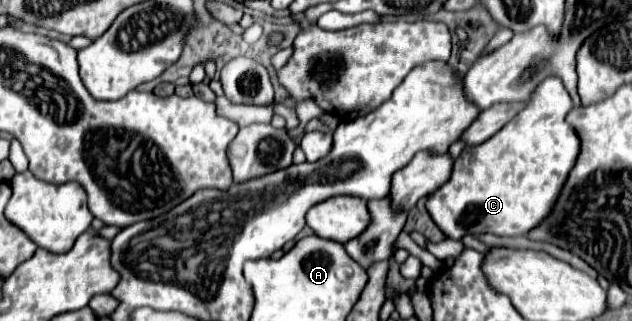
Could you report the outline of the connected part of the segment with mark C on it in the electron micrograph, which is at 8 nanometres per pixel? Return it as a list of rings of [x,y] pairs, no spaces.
[[[547,77],[529,99],[529,105],[491,141],[463,149],[451,179],[427,197],[427,211],[445,237],[461,239],[467,233],[525,235],[549,215],[579,155],[579,137],[565,121],[569,109],[571,97],[561,79]]]

